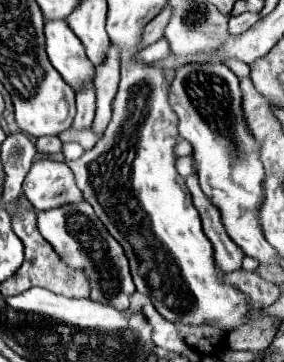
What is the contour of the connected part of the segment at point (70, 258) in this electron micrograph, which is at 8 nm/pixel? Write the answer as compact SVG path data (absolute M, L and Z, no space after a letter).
M88 202L62 206L38 214L38 230L42 238L56 250L56 254L70 268L82 270L90 282L90 300L110 304L116 310L128 308L128 296L136 290L126 254L122 246L110 236L106 226L94 214L94 208Z

